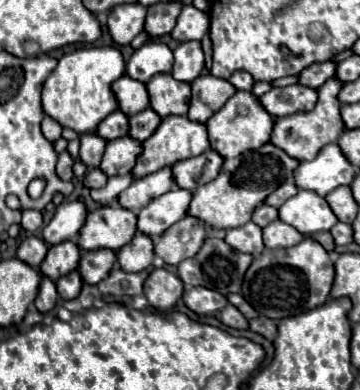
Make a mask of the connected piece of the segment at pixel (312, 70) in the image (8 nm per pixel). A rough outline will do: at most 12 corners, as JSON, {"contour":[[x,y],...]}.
{"contour":[[335,61],[315,63],[299,83],[319,89],[335,75]]}

